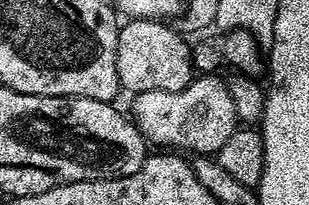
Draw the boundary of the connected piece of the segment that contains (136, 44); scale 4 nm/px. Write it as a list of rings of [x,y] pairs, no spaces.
[[[145,17],[125,20],[118,31],[118,79],[121,90],[135,95],[142,91],[182,91],[194,76],[192,48],[189,38],[179,28],[171,29],[167,20],[151,21]]]

